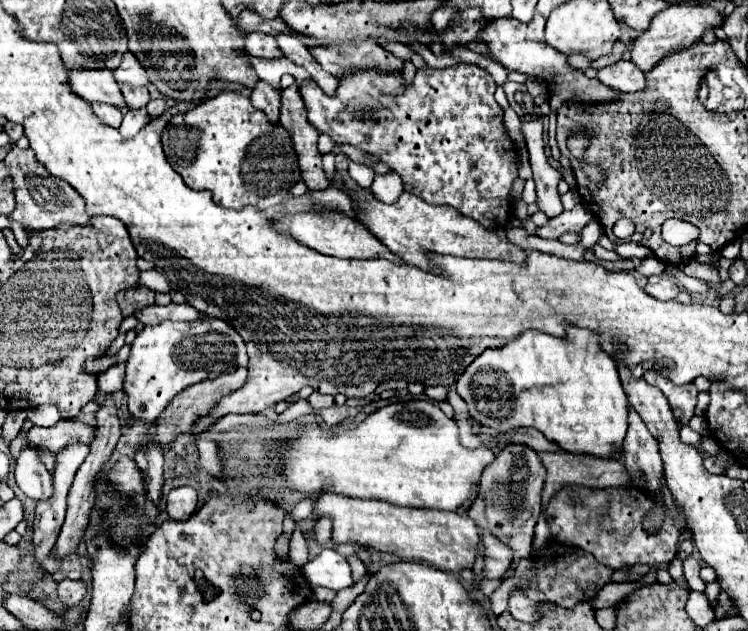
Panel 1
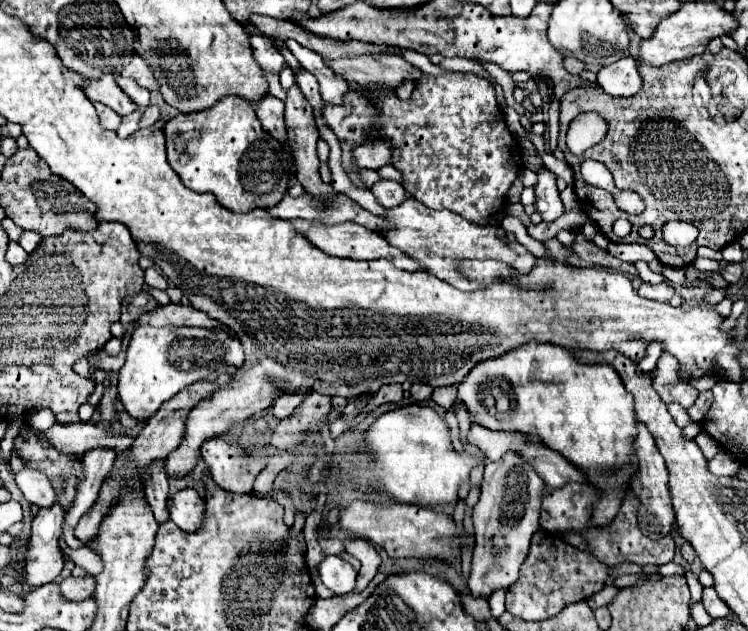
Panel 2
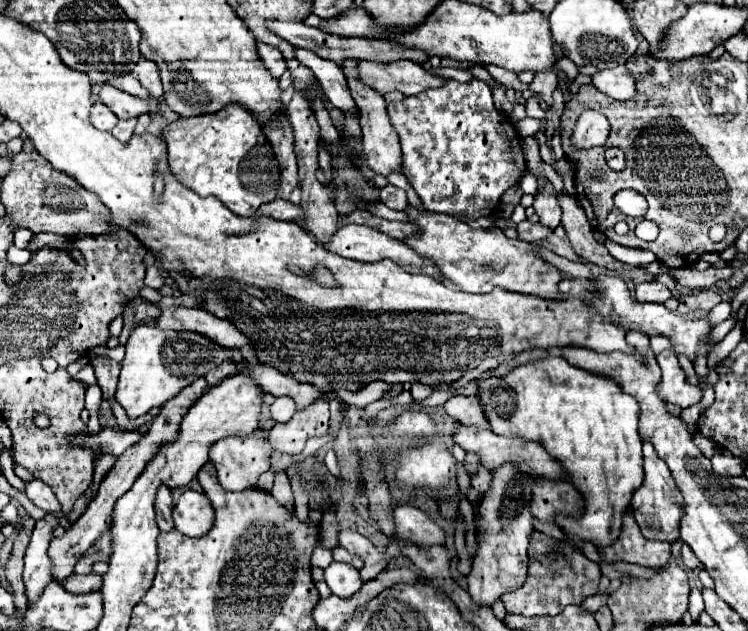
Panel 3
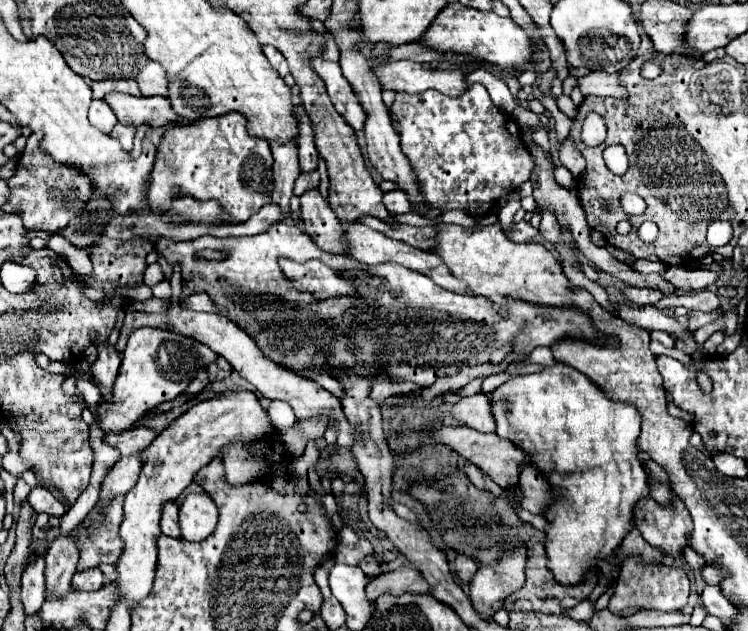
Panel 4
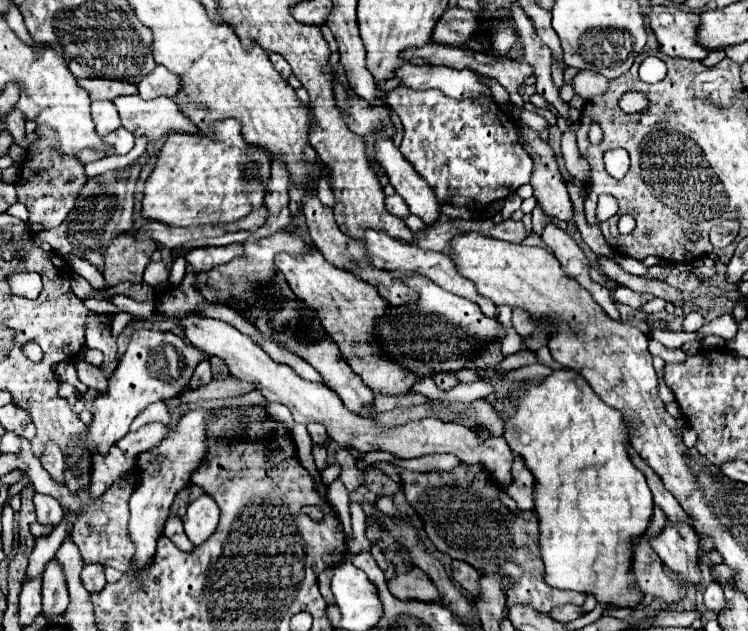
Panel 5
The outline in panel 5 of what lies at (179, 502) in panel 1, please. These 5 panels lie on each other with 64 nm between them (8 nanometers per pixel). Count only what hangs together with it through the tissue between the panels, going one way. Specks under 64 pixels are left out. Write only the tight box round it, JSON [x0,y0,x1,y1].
[182,494,218,546]

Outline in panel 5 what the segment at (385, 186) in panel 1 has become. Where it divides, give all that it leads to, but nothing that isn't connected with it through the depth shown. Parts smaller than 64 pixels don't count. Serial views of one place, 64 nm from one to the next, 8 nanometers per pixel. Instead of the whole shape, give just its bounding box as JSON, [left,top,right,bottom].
[386,194,410,218]

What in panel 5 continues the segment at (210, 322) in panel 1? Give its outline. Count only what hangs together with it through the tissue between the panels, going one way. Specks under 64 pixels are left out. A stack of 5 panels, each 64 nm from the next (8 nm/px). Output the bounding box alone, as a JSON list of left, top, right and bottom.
[68,328,210,468]

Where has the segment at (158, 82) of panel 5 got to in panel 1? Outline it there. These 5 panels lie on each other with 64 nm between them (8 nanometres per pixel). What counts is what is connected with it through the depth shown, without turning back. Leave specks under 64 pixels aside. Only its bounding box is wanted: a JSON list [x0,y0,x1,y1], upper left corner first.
[112,52,148,86]

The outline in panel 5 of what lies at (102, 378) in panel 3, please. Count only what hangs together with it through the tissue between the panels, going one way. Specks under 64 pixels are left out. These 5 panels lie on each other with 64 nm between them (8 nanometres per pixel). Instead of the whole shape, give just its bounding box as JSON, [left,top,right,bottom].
[86,320,118,378]

